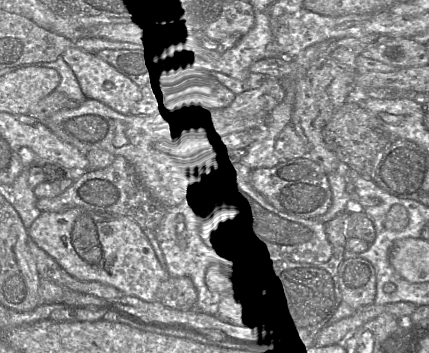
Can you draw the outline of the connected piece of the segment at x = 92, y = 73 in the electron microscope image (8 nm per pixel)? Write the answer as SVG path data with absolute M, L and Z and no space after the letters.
M77 47L68 48L62 55L63 60L75 74L82 92L87 99L97 100L123 115L130 115L139 100L140 90L113 66L100 59L96 54L83 51Z

